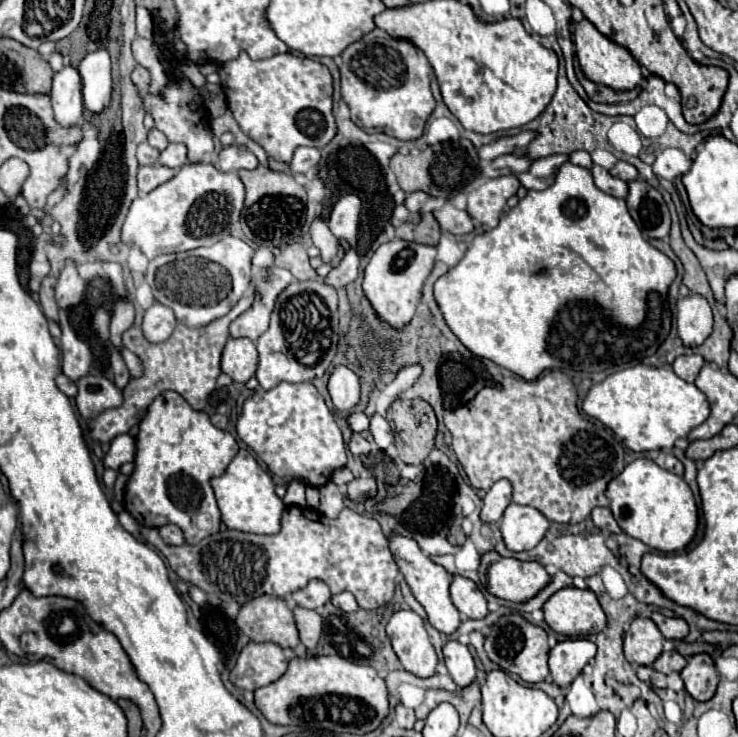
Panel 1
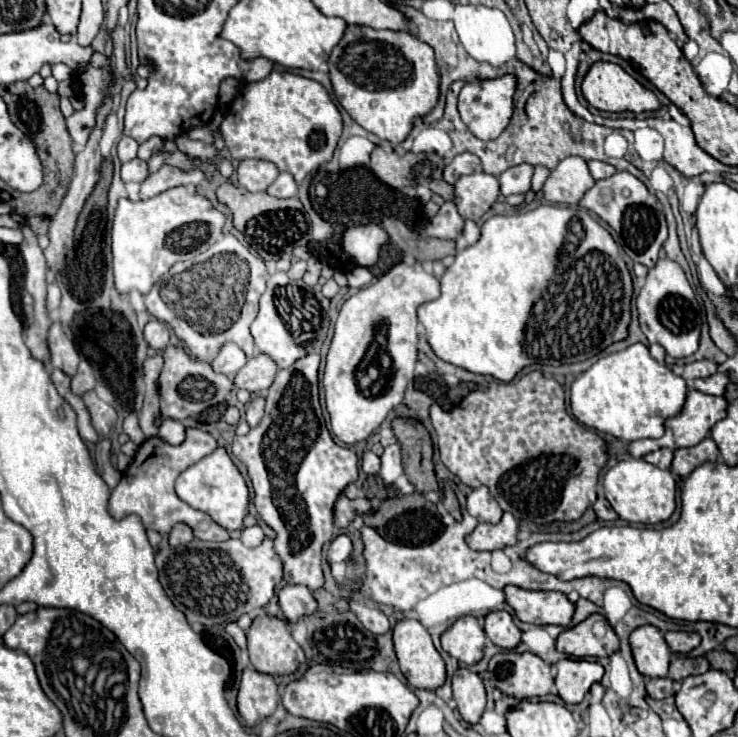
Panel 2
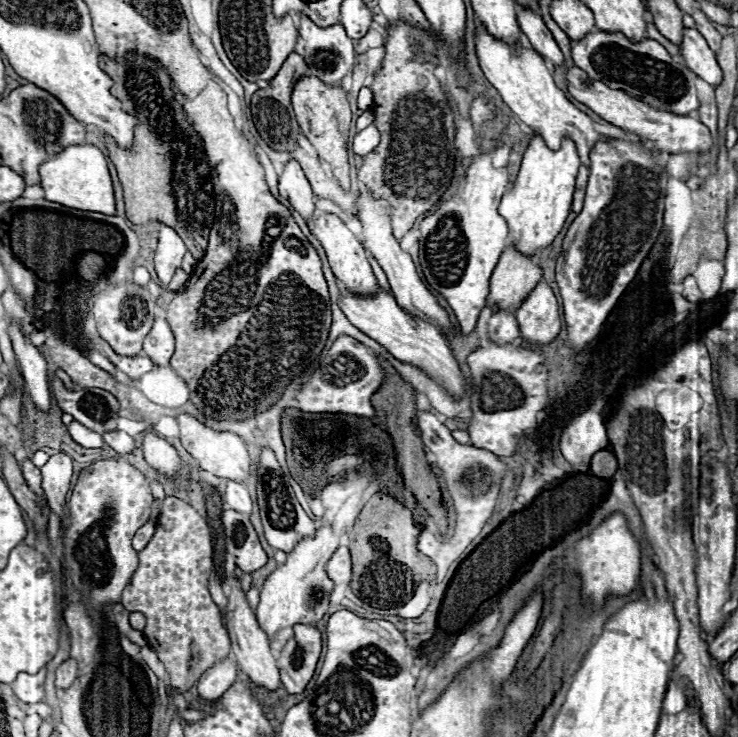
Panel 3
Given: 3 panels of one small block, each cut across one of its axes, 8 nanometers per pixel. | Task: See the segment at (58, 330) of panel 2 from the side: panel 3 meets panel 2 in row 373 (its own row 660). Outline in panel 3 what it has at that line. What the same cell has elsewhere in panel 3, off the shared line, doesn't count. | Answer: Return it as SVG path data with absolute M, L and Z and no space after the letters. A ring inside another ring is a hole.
M74 658L64 660L64 662L56 668L54 684L56 684L58 688L70 686L70 682L74 682L74 678L76 678L76 670L78 670L78 666L76 666L76 660L74 660Z

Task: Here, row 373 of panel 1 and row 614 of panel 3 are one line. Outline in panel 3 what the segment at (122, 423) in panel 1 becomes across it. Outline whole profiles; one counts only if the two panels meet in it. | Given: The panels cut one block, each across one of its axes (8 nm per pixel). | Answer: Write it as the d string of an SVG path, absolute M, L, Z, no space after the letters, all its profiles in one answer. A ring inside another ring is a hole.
M168 496L162 504L156 532L138 560L140 564L130 584L124 588L120 602L126 610L142 612L148 618L142 630L148 646L156 650L158 658L164 662L172 686L186 692L204 670L230 652L228 632L206 582L212 570L212 536L206 518L190 504Z

